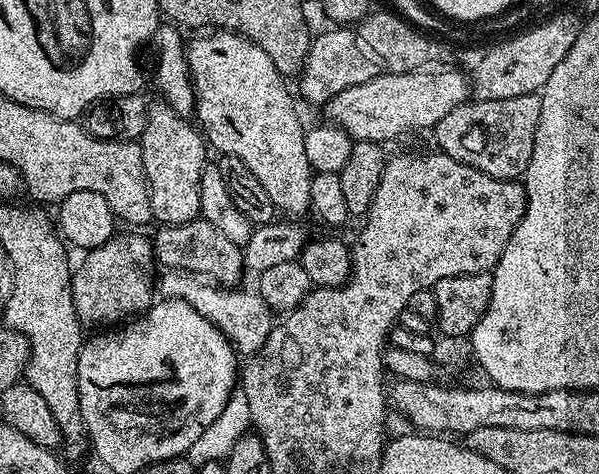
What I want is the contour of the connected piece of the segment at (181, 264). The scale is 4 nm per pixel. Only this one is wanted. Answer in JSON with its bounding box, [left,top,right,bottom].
[152,220,244,287]

